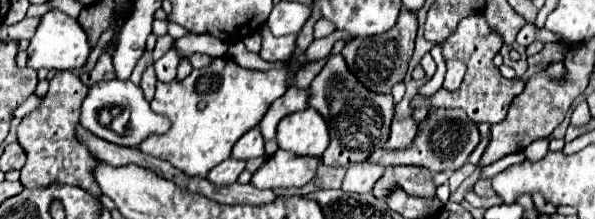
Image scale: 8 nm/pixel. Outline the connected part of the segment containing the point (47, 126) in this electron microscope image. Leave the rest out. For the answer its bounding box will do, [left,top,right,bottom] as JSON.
[17,71,101,197]

